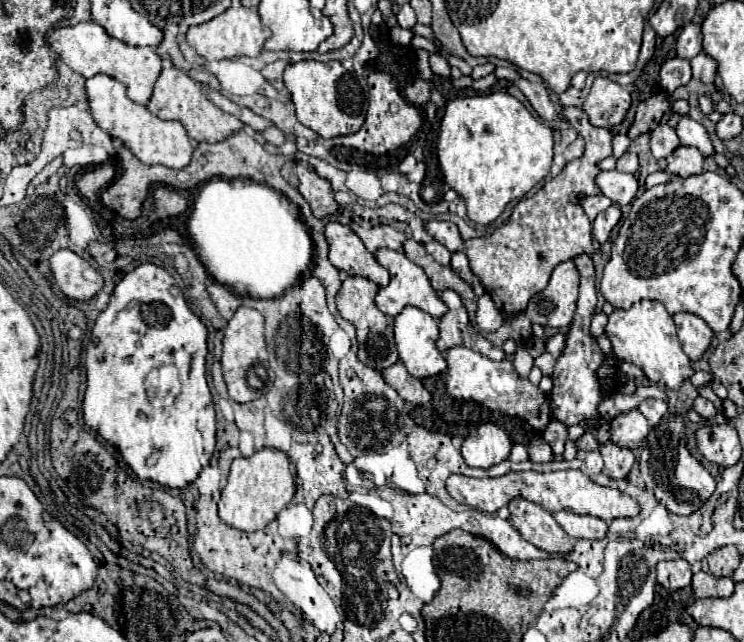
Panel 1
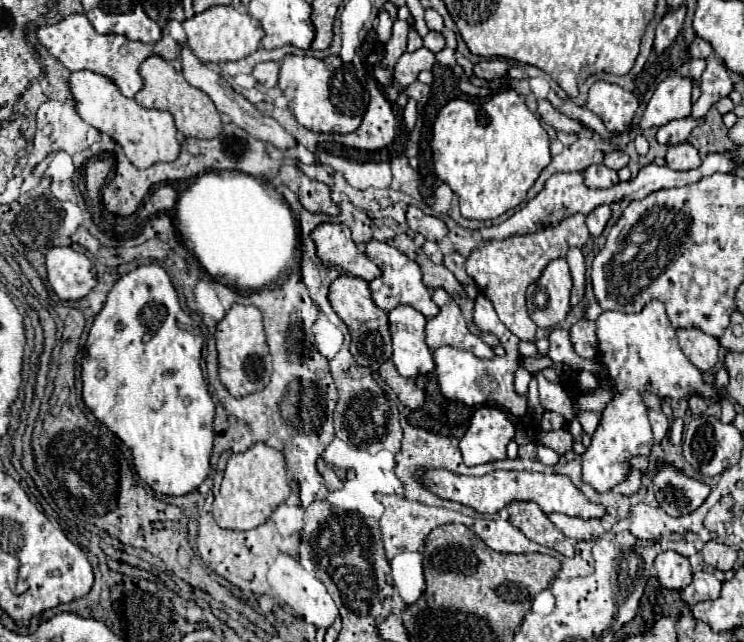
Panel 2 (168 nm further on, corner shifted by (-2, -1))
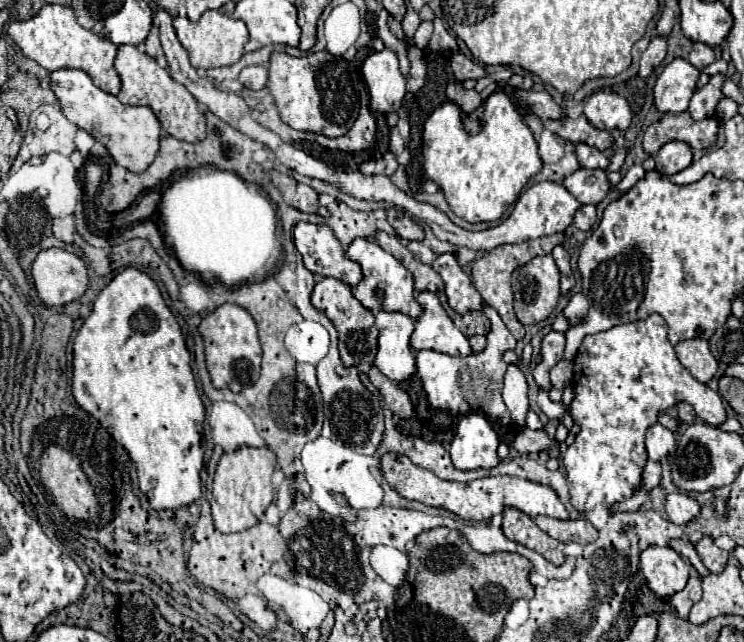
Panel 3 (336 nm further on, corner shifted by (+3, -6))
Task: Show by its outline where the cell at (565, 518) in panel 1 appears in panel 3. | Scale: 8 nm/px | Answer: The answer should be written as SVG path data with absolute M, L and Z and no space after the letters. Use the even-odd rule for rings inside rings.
M538 515L538 517L534 517L534 523L542 531L546 531L550 537L554 537L554 539L558 539L562 543L576 541L580 545L586 545L586 543L596 541L596 535L598 535L598 531L594 529L594 525L588 519L566 519L566 521L560 521L560 519Z

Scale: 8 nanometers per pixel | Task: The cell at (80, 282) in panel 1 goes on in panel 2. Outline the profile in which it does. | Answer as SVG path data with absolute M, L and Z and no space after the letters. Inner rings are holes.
M53 248L45 258L47 280L61 300L81 300L97 284L93 264L71 248Z

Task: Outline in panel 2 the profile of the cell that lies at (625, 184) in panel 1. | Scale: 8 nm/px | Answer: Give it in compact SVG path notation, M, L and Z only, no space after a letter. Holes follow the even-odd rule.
M605 164L589 166L585 172L585 184L589 188L611 188L619 184L619 176L615 170L609 170Z

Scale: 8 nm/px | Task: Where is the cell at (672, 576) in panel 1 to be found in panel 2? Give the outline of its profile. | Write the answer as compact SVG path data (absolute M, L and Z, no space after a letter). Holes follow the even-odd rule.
M663 552L655 558L655 568L659 574L659 582L663 588L683 590L691 582L691 566L689 560L677 552Z

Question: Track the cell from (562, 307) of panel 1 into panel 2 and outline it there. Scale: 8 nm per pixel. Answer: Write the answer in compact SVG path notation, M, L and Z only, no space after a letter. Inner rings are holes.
M563 258L549 262L541 278L527 288L527 310L541 328L553 328L563 322L571 310L571 274Z

